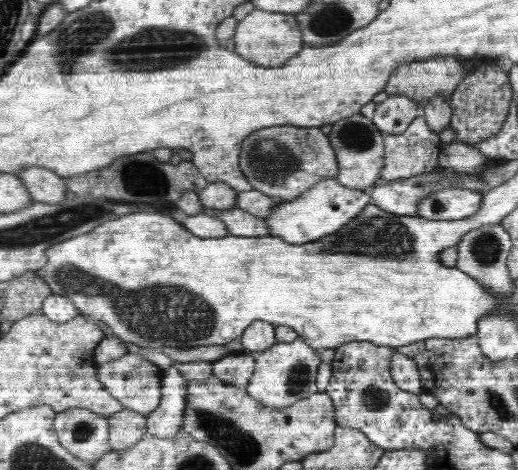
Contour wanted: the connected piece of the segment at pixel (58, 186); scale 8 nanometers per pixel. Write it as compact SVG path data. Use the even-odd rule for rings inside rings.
M27 167L18 172L17 177L29 189L29 194L35 202L61 204L66 199L66 178L45 167Z

